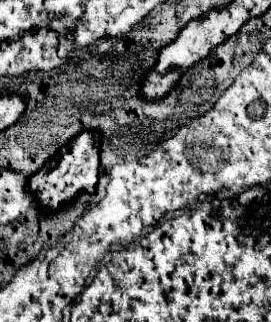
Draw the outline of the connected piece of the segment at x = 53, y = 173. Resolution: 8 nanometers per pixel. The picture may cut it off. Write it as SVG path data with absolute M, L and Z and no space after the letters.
M81 131L71 139L71 143L63 145L55 157L51 157L35 175L29 177L27 189L35 191L41 207L57 211L57 207L73 201L83 191L93 193L99 179L99 151L101 151L101 131Z

